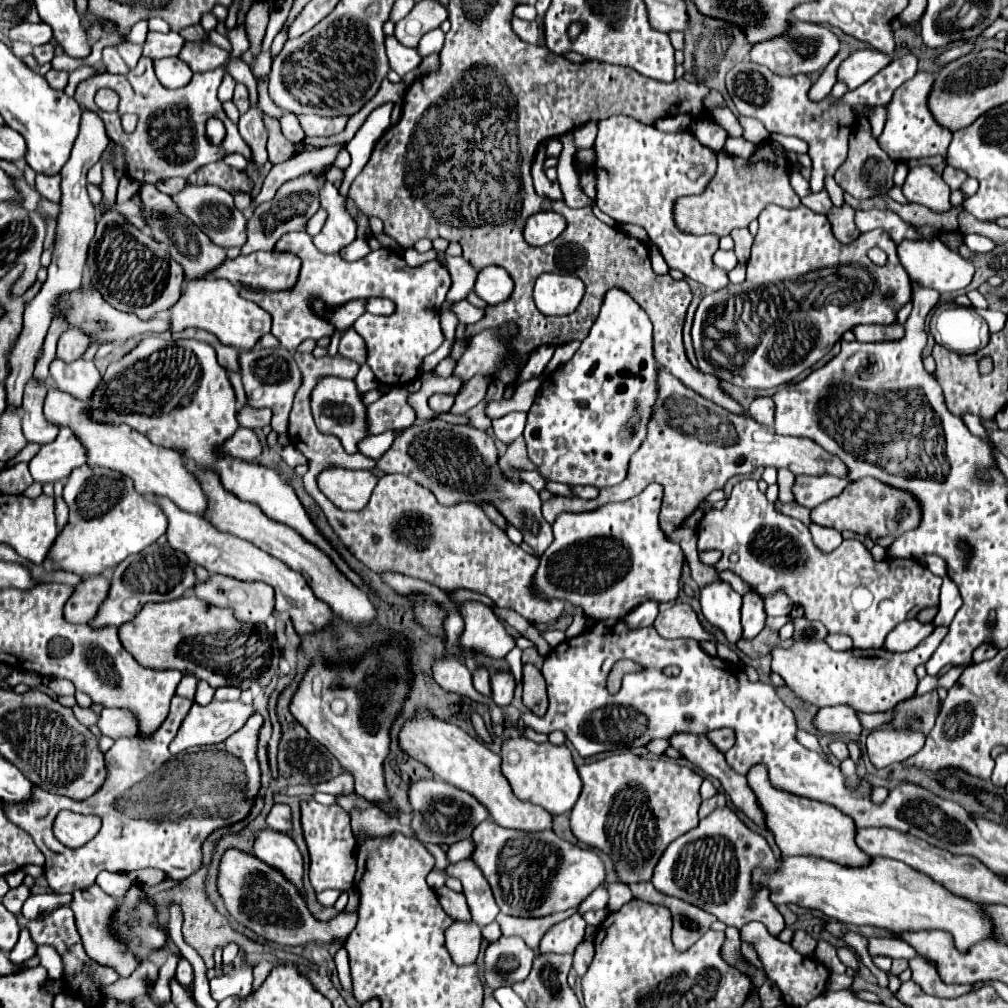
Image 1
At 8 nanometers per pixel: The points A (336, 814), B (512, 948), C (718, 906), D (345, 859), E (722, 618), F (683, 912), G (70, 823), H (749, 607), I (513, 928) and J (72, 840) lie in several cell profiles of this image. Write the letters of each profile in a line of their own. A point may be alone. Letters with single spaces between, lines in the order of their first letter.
A D
B
C
E
F
G J
H
I

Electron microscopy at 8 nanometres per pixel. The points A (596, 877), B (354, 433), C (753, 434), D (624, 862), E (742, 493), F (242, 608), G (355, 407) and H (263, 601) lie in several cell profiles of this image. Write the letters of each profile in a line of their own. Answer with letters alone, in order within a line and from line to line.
A
B G
C
D
E
F H

